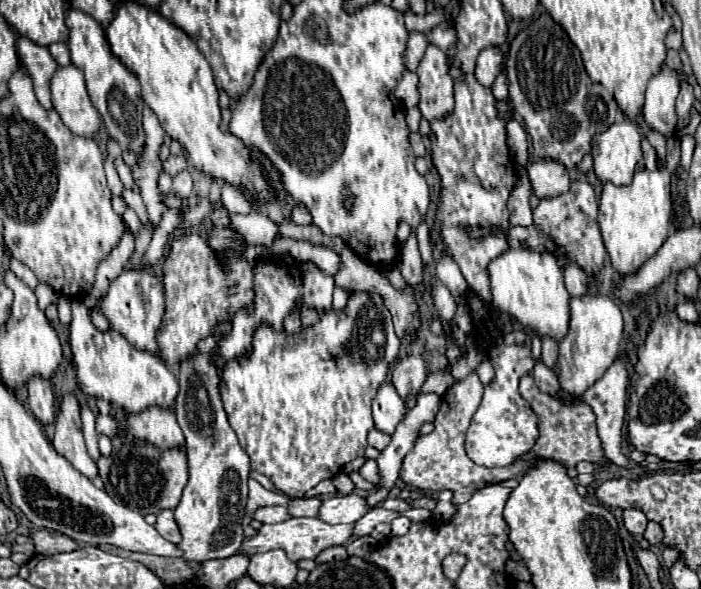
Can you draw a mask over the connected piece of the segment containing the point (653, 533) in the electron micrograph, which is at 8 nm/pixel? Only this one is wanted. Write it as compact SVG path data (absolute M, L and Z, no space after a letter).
M648 522L648 528L646 528L646 532L644 532L644 538L654 546L654 544L660 544L660 542L662 542L664 532L662 532L662 528L660 528L656 522Z

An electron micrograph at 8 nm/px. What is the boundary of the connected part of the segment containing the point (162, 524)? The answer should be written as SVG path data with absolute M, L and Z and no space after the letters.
M162 510L162 512L158 514L156 530L158 530L160 536L166 538L168 542L172 542L172 544L178 544L178 542L180 542L180 530L178 530L178 526L176 526L176 520L174 520L172 510Z

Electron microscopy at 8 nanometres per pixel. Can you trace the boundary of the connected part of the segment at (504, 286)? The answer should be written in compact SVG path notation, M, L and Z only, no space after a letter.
M510 248L490 262L488 272L492 302L498 310L516 316L530 332L538 336L550 336L558 342L564 338L570 322L570 294L564 286L564 272L552 254L530 248Z

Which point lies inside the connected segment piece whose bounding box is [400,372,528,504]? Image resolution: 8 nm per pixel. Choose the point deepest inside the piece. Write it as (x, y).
(438, 461)

